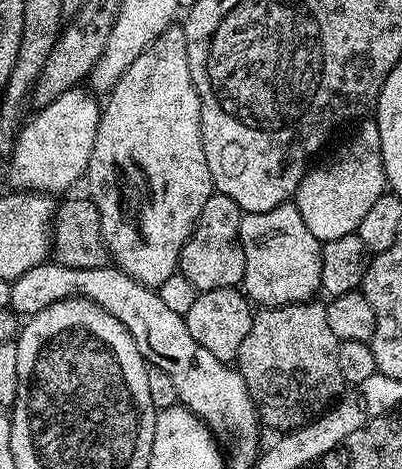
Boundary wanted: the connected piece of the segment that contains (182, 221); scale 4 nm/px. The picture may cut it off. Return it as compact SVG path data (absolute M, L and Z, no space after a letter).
M182 26L166 28L160 35L146 47L144 54L124 70L122 77L116 82L116 86L105 97L104 107L98 118L96 130L96 142L92 146L92 158L86 167L85 183L90 183L89 199L94 201L100 214L100 230L106 243L106 251L109 259L124 274L128 274L136 282L147 284L152 289L157 289L172 273L178 271L178 259L182 253L182 247L188 242L188 238L194 229L196 218L200 218L200 210L204 210L204 202L214 195L214 183L208 170L208 162L204 158L204 146L200 134L200 98L196 94L196 86L192 82L192 74L188 70L188 46L186 45L186 30Z

